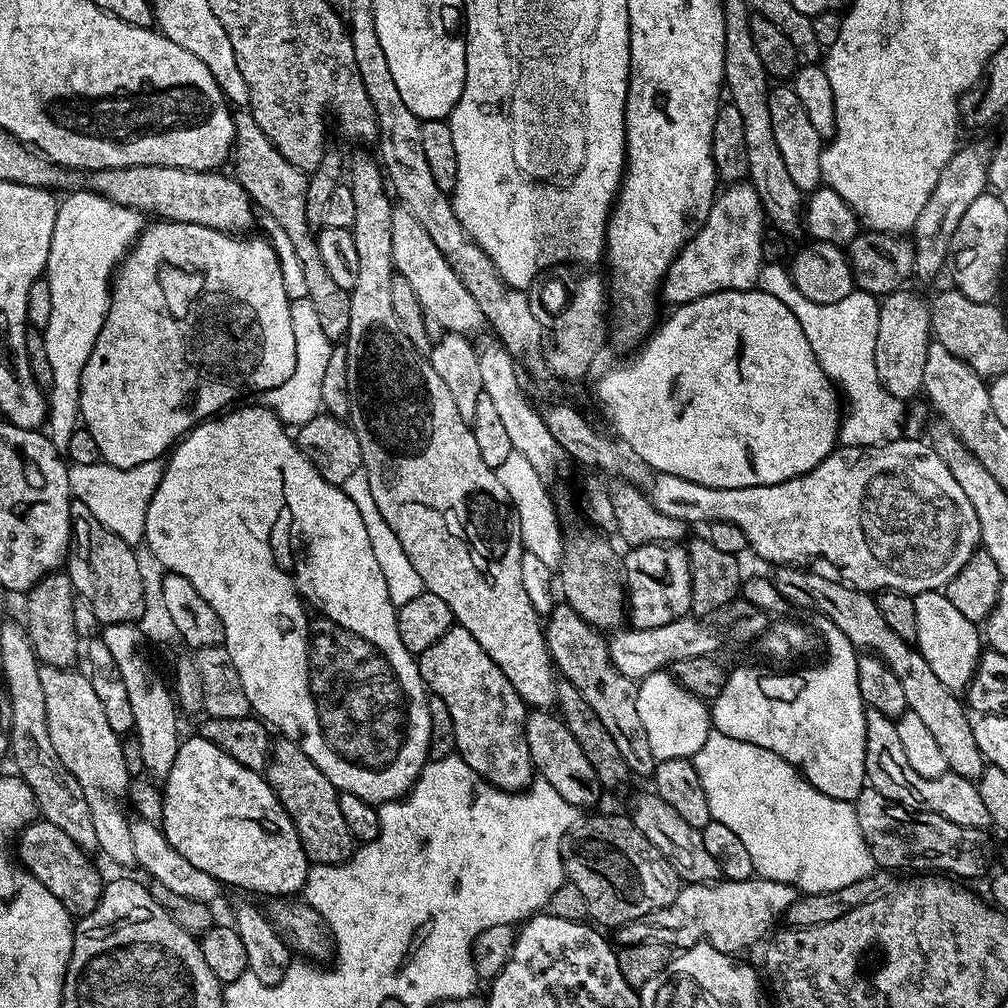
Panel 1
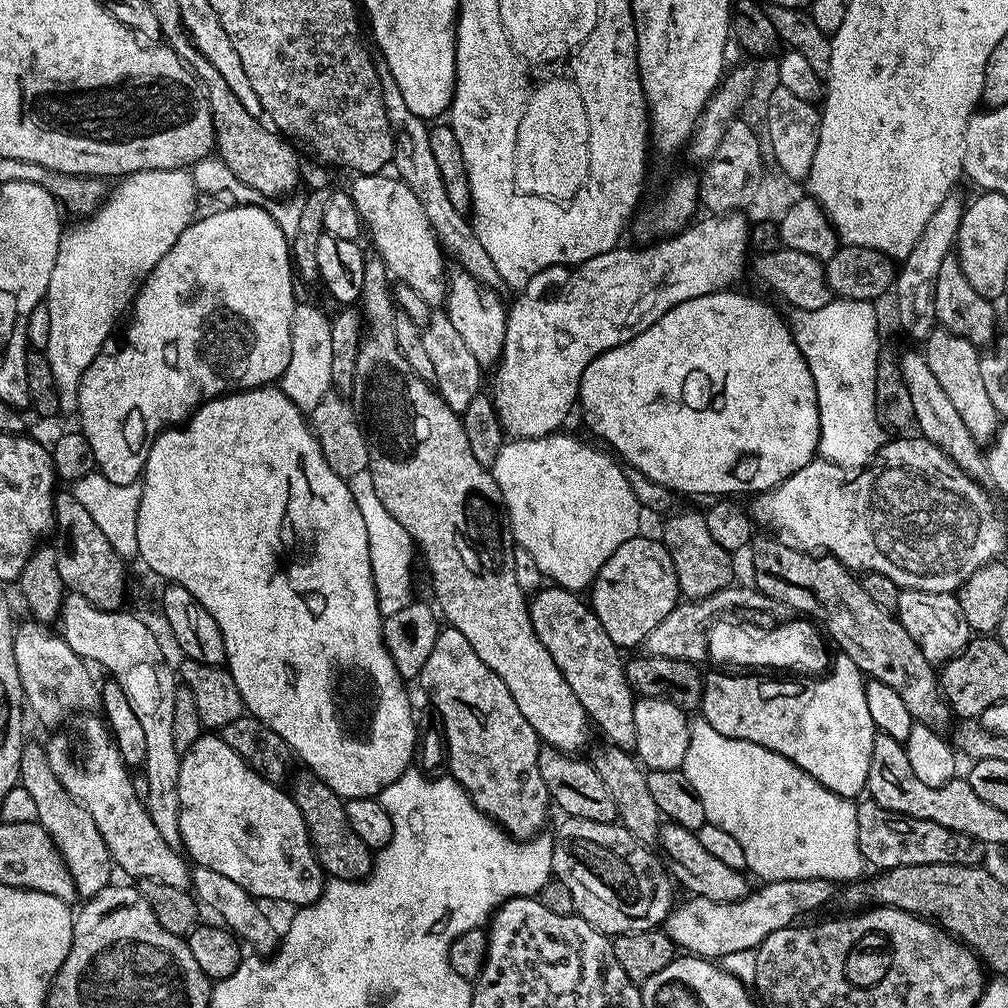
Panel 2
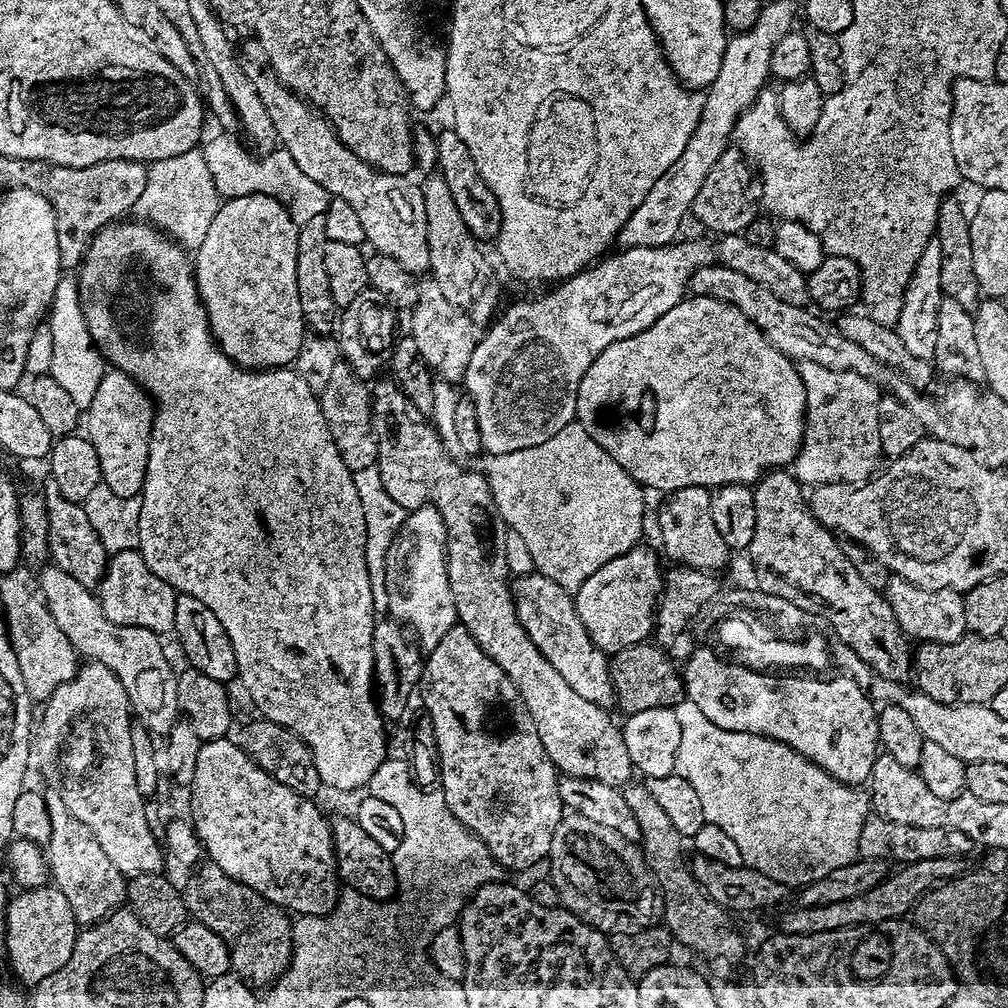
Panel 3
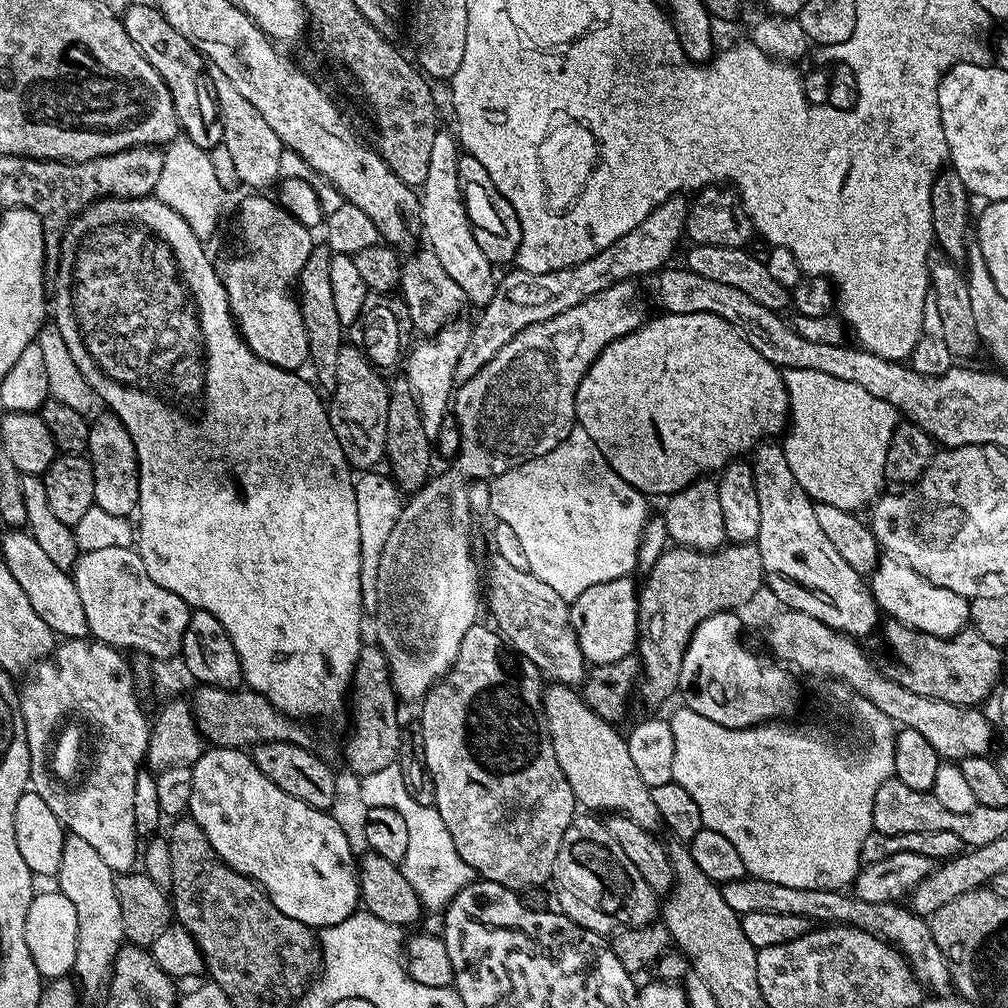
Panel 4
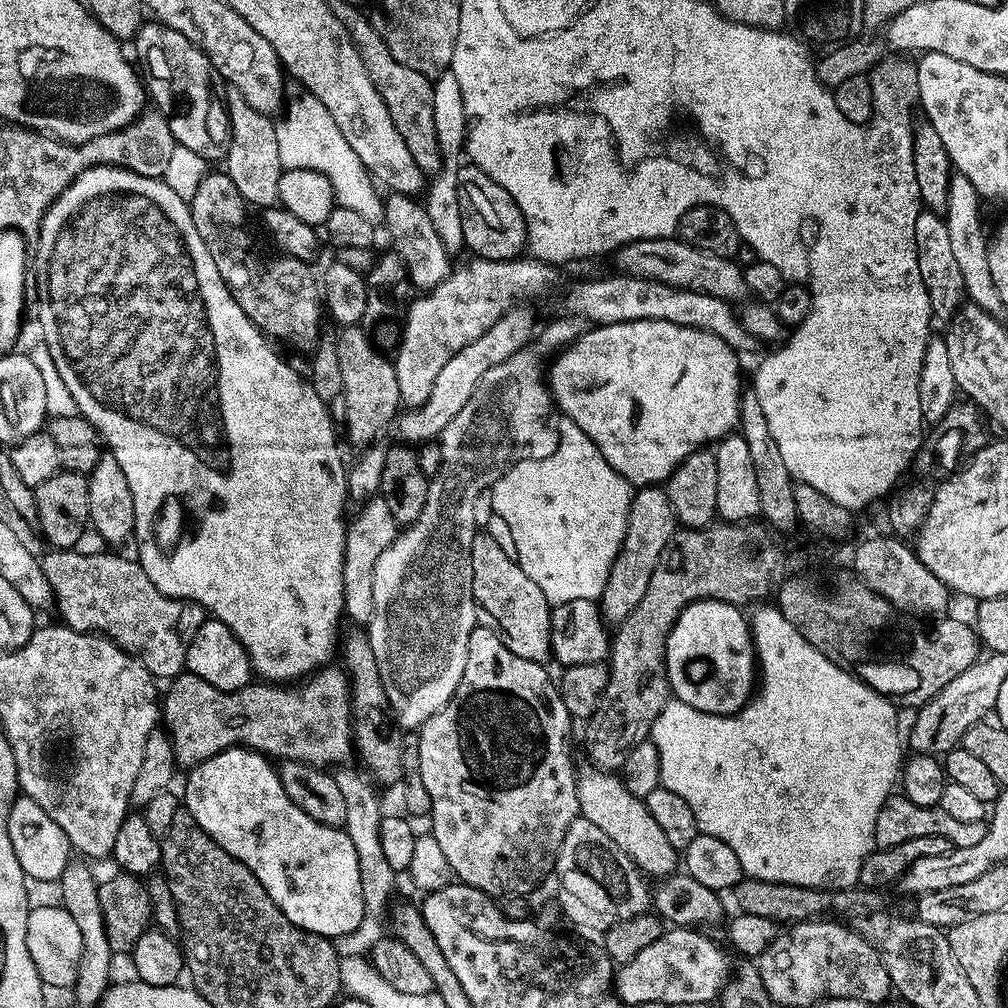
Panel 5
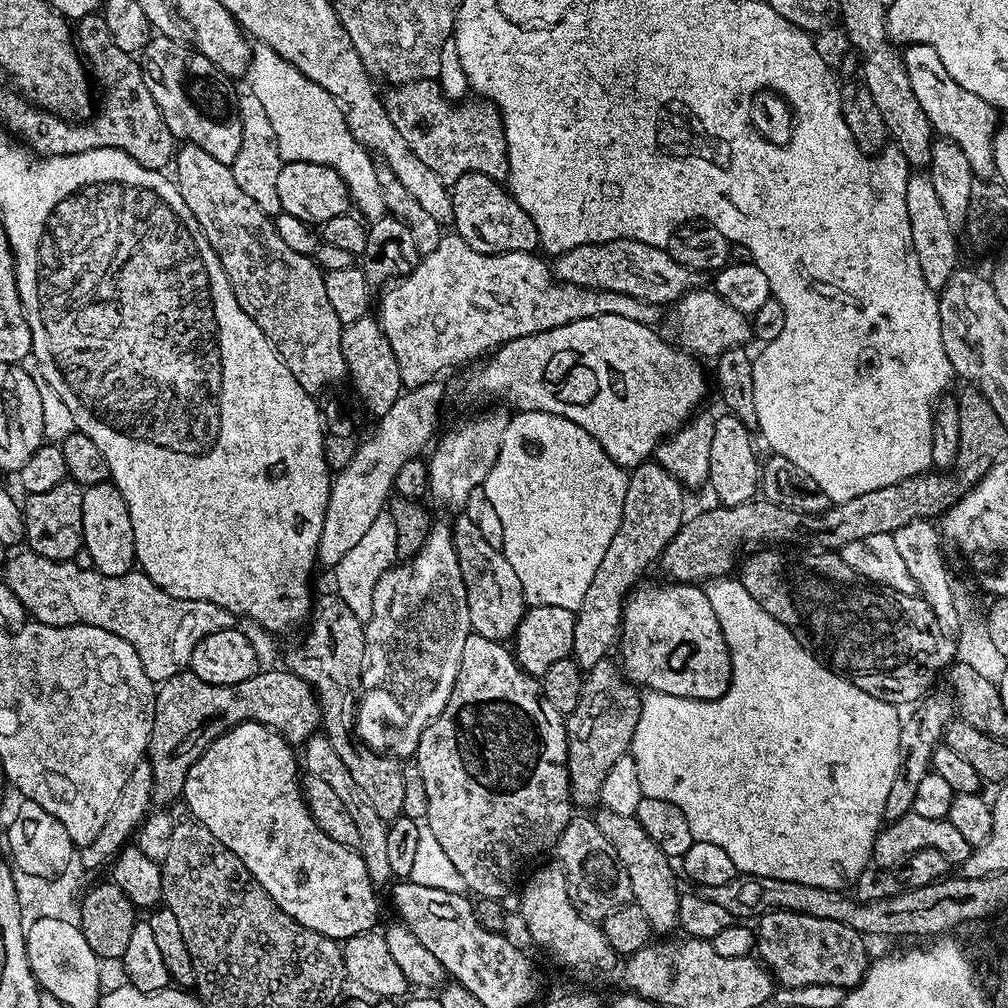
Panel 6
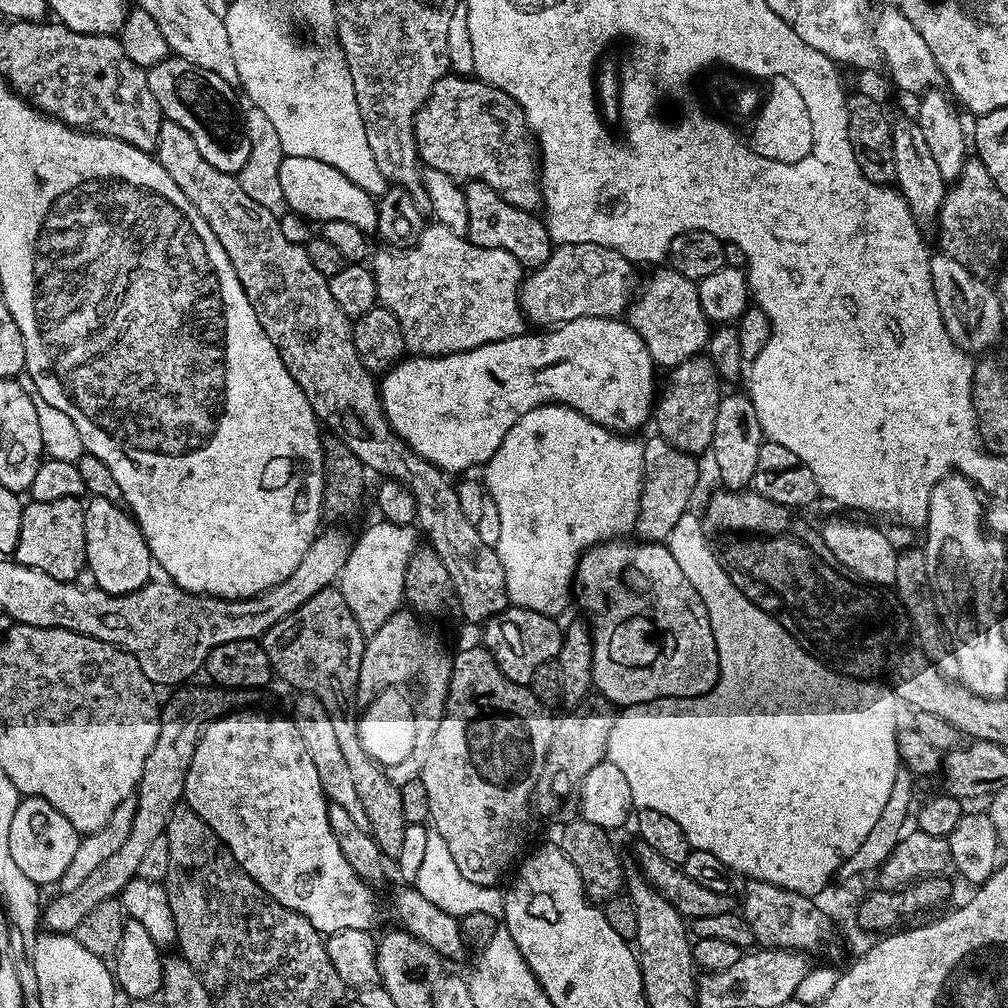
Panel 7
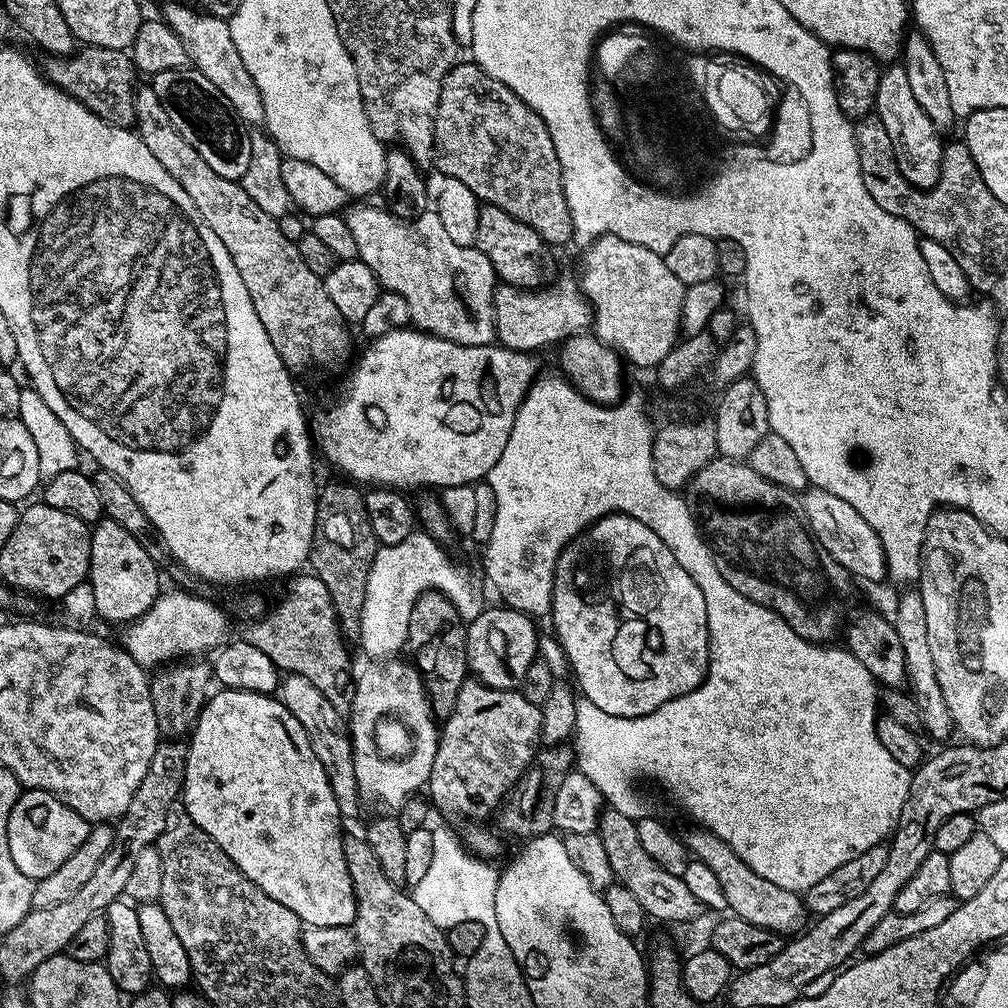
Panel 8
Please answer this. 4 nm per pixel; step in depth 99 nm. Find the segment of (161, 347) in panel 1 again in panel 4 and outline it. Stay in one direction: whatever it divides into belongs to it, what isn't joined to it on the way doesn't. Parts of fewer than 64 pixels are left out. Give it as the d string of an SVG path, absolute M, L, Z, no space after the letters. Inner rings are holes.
M248 194L240 204L240 244L244 249L237 256L232 256L223 265L219 265L220 280L226 290L228 305L232 311L232 319L236 321L236 329L240 336L259 360L270 362L279 368L300 370L309 363L306 328L303 325L302 314L293 288L297 276L314 253L312 247L313 229L306 227L300 221L280 207L275 199L268 194ZM103 415L91 421L86 449L94 470L95 507L111 516L131 517L140 502L140 464L136 460L136 447L132 435L124 429L117 416Z

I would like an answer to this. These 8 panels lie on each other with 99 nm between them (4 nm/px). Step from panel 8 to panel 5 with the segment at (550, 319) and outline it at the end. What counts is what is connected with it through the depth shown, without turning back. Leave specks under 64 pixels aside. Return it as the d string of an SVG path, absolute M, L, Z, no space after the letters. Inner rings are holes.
M667 236L649 240L631 240L620 247L614 259L620 267L617 269L630 276L657 280L675 288L705 292L729 302L744 302L750 296L744 277L744 268L735 259L718 254L706 254L706 250L698 250L679 238Z

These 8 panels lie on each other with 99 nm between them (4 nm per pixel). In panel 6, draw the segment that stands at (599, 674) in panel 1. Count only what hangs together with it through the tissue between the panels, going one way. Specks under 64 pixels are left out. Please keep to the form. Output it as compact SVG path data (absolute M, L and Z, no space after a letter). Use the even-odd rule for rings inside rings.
M463 514L457 516L456 524L451 525L452 537L458 554L458 566L462 570L462 582L466 582L466 602L470 606L472 631L482 638L501 642L511 641L515 637L526 611L522 582L518 582L518 574L514 574L514 566L510 566L510 562L504 557L503 551L490 546L490 542L486 542L486 538L482 538L482 530L478 530L476 522Z

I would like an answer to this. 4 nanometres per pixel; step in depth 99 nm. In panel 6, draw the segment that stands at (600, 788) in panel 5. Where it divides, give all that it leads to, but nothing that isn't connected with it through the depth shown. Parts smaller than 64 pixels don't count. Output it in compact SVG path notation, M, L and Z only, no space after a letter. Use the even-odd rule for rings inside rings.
M600 810L595 813L594 819L598 830L602 830L606 842L614 846L618 862L622 862L626 874L630 874L633 901L640 907L642 914L646 914L646 922L650 922L653 933L675 933L678 928L678 906L682 889L676 885L676 872L672 869L673 861L660 849L658 842L654 842L654 838L650 838L650 834L642 830L635 816Z

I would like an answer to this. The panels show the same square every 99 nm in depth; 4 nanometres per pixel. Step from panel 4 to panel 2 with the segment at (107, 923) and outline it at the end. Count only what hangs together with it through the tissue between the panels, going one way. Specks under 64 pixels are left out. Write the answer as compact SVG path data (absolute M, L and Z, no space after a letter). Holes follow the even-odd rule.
M32 742L25 743L20 759L18 784L24 789L26 796L34 798L36 820L48 831L50 838L64 859L70 878L76 887L77 897L91 898L97 896L102 889L108 887L113 879L112 855L108 853L108 847L94 822L94 818L90 818L90 814L83 806L65 790L62 782L58 782L54 770L50 770L48 753L41 745L39 748Z

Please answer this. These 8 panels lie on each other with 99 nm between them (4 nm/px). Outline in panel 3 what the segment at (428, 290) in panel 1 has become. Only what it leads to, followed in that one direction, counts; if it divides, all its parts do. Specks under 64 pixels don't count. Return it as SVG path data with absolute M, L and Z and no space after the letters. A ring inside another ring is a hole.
M249 63L246 71L258 98L262 98L262 106L266 106L266 114L270 114L270 122L274 122L279 147L285 148L290 158L294 158L294 166L298 166L302 174L314 178L318 186L328 191L329 197L350 202L350 207L362 221L365 241L369 245L372 243L379 255L394 258L394 262L406 266L411 272L427 273L430 246L423 191L417 185L415 188L407 184L409 181L405 177L391 176L362 162L362 158L338 138L328 119L315 111L307 100L301 100L289 91L267 67L259 68Z

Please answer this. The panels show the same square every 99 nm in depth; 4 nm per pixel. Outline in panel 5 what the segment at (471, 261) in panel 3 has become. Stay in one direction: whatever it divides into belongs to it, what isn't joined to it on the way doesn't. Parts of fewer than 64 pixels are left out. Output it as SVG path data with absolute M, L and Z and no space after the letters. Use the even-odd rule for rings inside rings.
M451 70L443 72L433 81L432 93L434 94L434 134L438 138L442 163L439 172L431 177L427 185L428 200L425 199L423 205L430 214L430 222L434 222L434 230L438 230L438 238L442 238L442 246L446 246L449 254L456 254L459 248L465 247L458 190L462 167L460 156L462 160L462 153L466 148L468 126L465 107L462 103L462 90L459 89L458 80Z

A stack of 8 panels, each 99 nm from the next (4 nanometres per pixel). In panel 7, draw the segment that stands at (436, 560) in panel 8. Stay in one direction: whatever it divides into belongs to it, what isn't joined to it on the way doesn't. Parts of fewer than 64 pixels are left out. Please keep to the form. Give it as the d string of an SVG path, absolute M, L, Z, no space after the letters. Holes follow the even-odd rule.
M383 518L377 521L377 524L370 525L360 537L355 537L338 581L342 598L346 598L346 606L350 606L358 626L365 634L376 632L395 612L401 611L405 603L406 566L418 546L418 532L415 527L392 524Z

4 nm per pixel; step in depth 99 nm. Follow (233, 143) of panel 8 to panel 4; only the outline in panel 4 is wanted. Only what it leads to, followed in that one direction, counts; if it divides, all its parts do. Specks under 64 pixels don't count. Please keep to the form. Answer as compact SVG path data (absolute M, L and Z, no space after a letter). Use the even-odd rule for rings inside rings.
M134 2L122 13L122 23L126 34L130 34L130 42L138 46L146 62L158 70L162 82L166 82L172 92L181 133L199 148L211 150L221 147L224 135L218 122L216 98L206 71L206 61L200 51L190 46L190 42L186 42L186 38L182 38L182 34L178 34L170 22L166 22L155 3Z

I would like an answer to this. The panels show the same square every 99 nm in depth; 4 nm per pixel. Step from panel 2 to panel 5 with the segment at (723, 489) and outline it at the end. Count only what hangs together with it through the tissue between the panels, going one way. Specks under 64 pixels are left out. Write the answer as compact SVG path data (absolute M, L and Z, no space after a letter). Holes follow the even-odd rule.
M639 320L638 322L622 322L621 324L602 324L592 326L589 330L581 331L580 335L563 349L551 361L546 372L546 383L552 393L552 399L557 409L561 408L567 419L572 420L583 432L598 446L602 458L618 470L632 486L663 485L671 476L672 471L680 465L689 454L698 448L703 448L709 442L719 442L729 435L740 423L740 360L735 348L720 338L718 334L712 334L706 330L698 330L690 326L678 326L674 322L662 322L661 320Z

